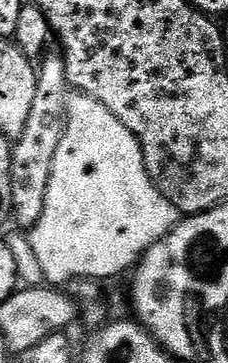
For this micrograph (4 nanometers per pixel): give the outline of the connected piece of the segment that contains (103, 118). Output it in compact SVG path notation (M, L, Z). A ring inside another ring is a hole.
M72 93L67 99L67 127L61 136L61 148L53 160L53 176L49 176L49 192L45 196L45 212L29 232L31 250L39 270L48 278L52 287L63 288L78 278L104 280L115 278L132 269L147 253L150 246L157 244L170 234L181 221L179 209L151 183L145 168L141 144L97 100L88 94Z

